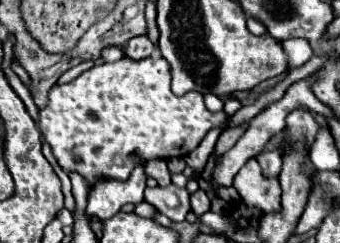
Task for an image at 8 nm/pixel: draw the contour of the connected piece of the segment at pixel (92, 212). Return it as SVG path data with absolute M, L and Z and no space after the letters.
M137 165L125 183L101 179L89 193L85 213L89 219L97 217L105 221L113 217L121 209L121 205L125 203L137 205L145 201L143 191L145 191L145 167Z

